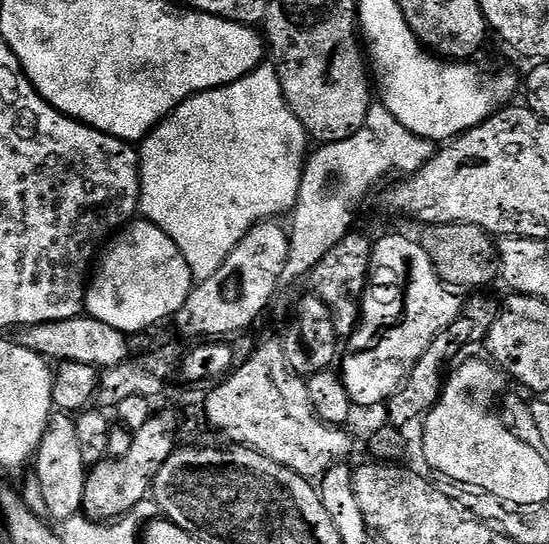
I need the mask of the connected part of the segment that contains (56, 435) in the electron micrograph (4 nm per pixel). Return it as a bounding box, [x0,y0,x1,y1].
[35,414,87,525]

